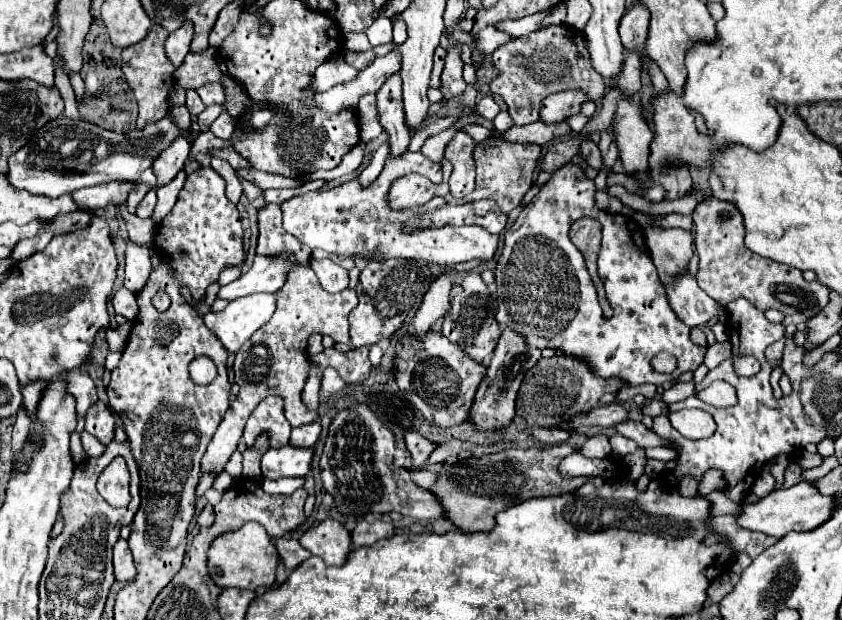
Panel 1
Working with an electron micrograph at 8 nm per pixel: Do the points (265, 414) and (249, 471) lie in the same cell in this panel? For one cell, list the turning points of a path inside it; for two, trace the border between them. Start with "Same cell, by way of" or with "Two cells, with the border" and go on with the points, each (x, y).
Two cells, with the border (248, 448), (254, 447), (254, 445), (256, 444), (256, 439), (260, 437), (260, 435), (266, 435), (266, 437), (268, 437), (269, 448)

